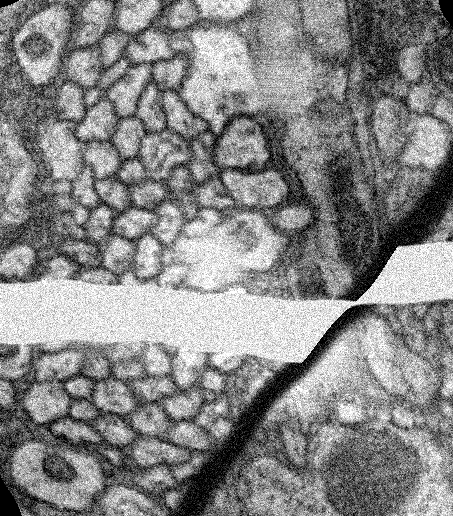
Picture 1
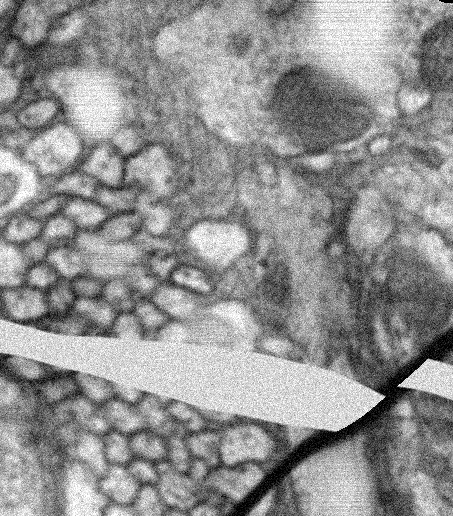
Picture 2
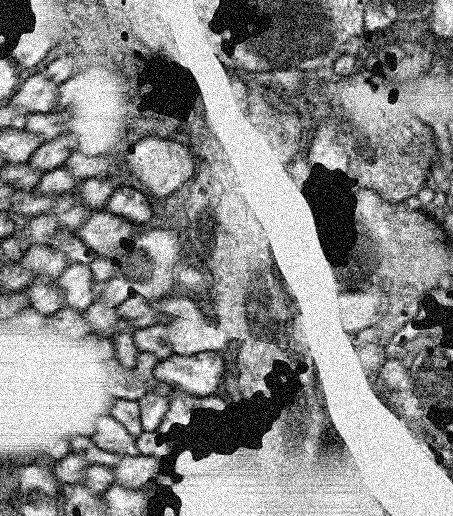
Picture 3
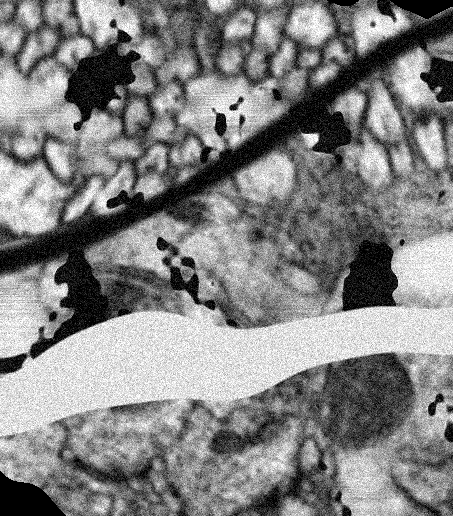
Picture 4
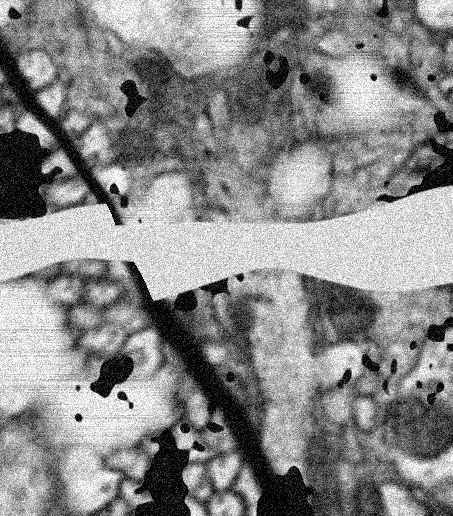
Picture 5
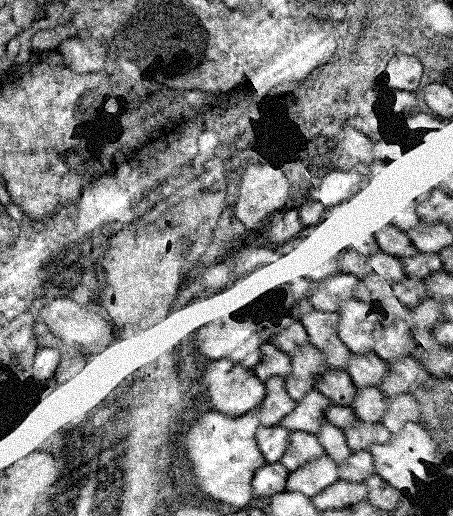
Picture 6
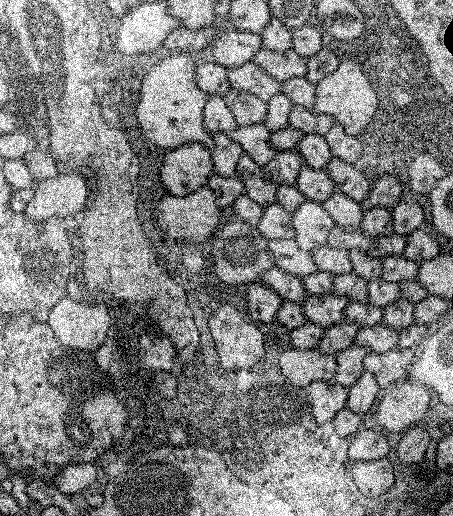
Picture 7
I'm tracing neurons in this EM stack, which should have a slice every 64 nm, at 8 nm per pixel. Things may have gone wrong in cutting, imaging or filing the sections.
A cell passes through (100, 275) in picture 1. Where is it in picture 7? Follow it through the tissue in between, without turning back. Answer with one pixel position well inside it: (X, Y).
(377, 220)

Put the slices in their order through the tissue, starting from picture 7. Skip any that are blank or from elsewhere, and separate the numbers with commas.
7, 6, 5, 4, 3, 2, 1

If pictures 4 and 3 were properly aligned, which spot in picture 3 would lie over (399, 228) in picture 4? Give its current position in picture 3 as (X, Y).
(121, 49)

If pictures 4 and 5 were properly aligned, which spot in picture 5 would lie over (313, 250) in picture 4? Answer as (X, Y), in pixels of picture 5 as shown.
(188, 108)

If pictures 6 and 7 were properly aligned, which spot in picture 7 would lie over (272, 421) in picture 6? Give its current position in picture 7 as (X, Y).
(218, 136)

